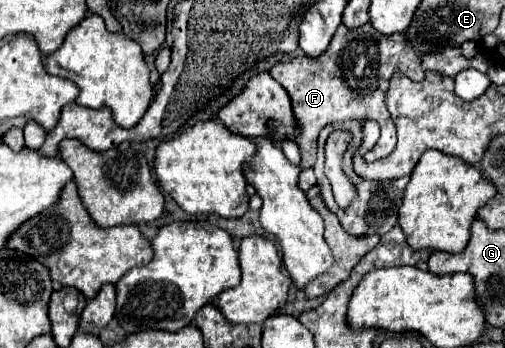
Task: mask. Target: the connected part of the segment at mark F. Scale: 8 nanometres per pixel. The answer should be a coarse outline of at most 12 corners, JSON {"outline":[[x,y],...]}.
{"outline":[[340,26],[318,58],[270,68],[292,100],[302,170],[318,132],[370,118],[380,140],[394,150],[388,80],[424,78],[402,34]]}

